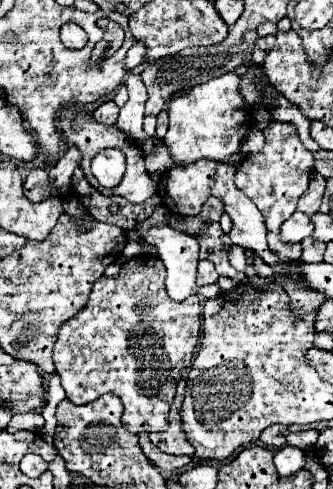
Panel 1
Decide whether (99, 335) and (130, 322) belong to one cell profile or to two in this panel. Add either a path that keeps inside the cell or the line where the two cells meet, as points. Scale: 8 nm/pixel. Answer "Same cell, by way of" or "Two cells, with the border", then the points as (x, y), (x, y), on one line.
Same cell, by way of (117, 312)

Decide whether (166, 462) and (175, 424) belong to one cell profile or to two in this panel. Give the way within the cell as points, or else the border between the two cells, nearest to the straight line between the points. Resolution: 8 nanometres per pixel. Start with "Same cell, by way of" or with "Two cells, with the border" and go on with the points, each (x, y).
Two cells, with the border (149, 433), (150, 440), (156, 446), (158, 446), (160, 450), (163, 450), (168, 454), (186, 455), (193, 457)

